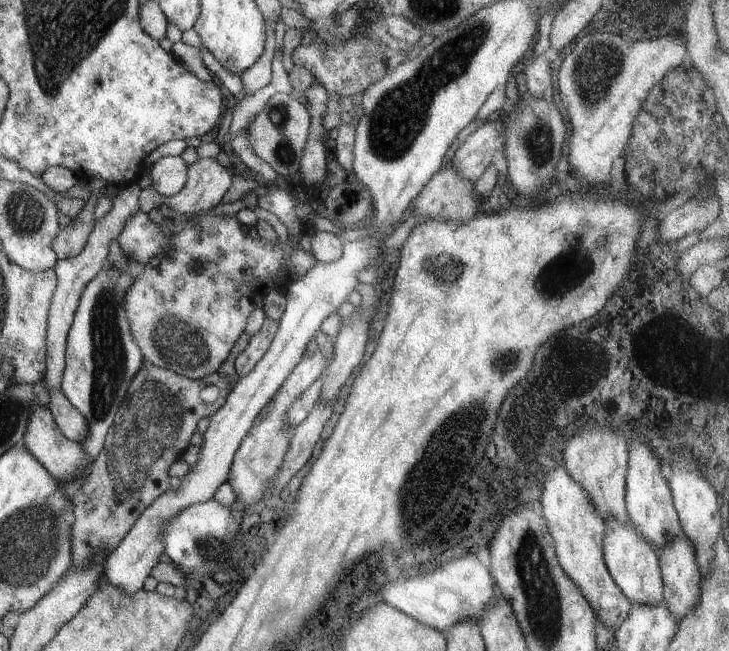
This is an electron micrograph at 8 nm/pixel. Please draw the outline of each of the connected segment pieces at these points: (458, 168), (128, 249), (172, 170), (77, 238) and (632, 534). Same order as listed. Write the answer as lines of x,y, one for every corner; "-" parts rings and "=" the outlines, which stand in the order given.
486,121
466,142
456,150
453,161
454,171
460,179
476,183
486,172
494,154
504,147
504,121
=
140,209
130,218
128,228
122,230
117,240
130,260
148,263
152,256
165,251
169,238
=
180,155
163,157
152,166
151,186
170,198
186,185
188,166
=
92,177
85,181
93,189
91,197
85,202
83,210
72,222
59,230
53,243
58,260
77,256
88,243
90,234
96,227
95,206
103,186
107,185
101,178
=
611,513
605,518
606,533
603,539
603,558
618,587
632,603
653,605
663,600
663,577
659,566
659,553
642,534
632,520
622,523

